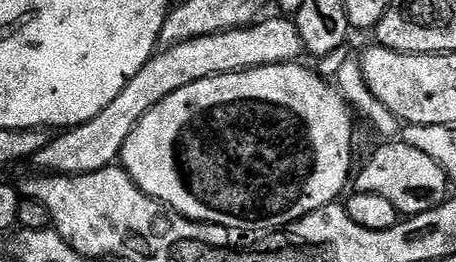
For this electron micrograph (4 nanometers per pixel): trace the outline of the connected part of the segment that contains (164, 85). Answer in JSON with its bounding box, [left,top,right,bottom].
[34,16,305,174]

